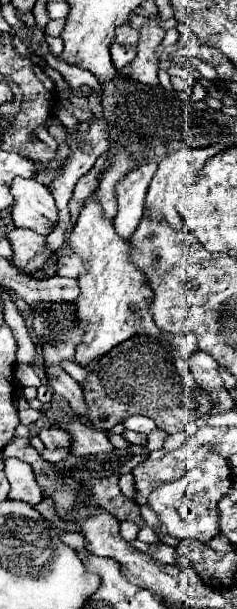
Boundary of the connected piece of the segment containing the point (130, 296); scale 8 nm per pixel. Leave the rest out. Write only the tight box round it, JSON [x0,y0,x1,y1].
[68,195,198,367]

